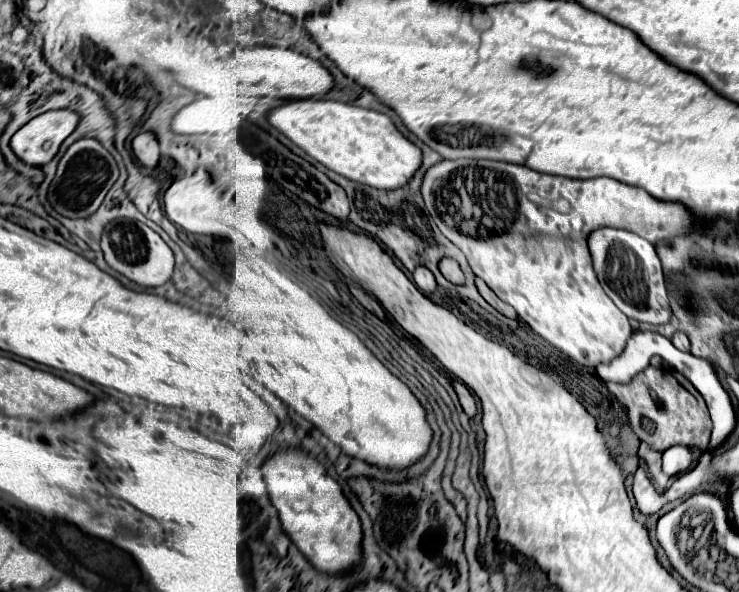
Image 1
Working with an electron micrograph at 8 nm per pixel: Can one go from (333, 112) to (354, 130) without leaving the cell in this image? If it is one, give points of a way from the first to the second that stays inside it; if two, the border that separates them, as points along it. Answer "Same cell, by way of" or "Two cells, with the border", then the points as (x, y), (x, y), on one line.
Same cell, by way of (343, 119)

